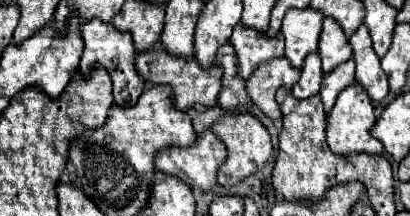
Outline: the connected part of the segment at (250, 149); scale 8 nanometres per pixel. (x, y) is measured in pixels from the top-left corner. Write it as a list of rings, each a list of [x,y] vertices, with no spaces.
[[[226,114],[212,124],[212,130],[228,148],[226,162],[218,170],[218,184],[220,186],[234,186],[240,180],[248,178],[252,172],[262,168],[272,154],[270,134],[262,126],[262,122],[258,118],[254,118],[252,114]]]

